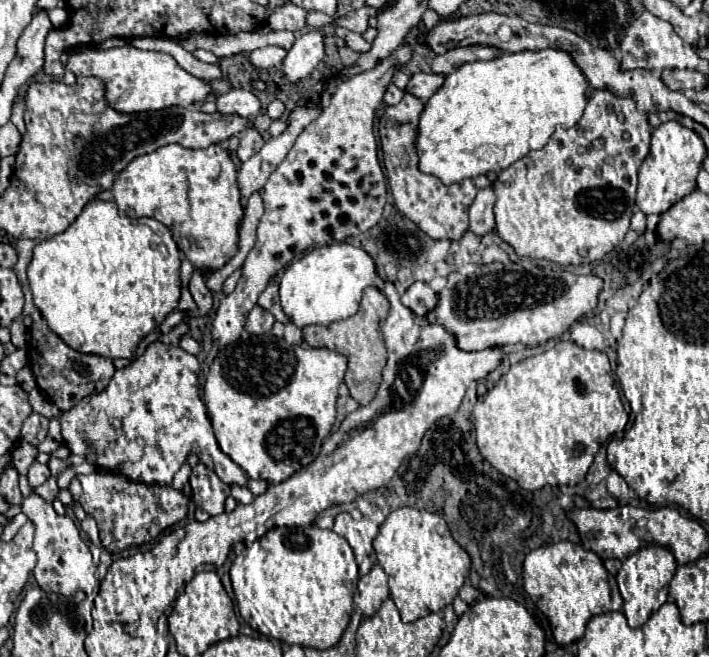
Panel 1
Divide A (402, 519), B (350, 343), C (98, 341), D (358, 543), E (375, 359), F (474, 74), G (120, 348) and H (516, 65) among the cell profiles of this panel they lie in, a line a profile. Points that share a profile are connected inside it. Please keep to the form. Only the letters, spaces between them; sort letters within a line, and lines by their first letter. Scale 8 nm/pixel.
A
B E
C G
D
F H

